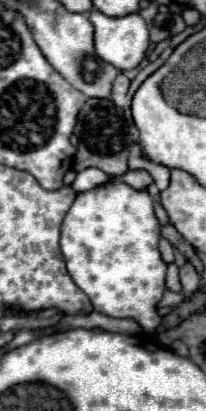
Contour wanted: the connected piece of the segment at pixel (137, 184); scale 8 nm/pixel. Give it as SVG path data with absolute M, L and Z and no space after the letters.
M144 169L128 171L126 175L122 175L122 177L118 177L118 179L122 179L122 181L124 181L124 183L128 183L128 185L132 185L134 189L146 189L146 187L152 183L150 173L148 173L148 171L144 171Z

